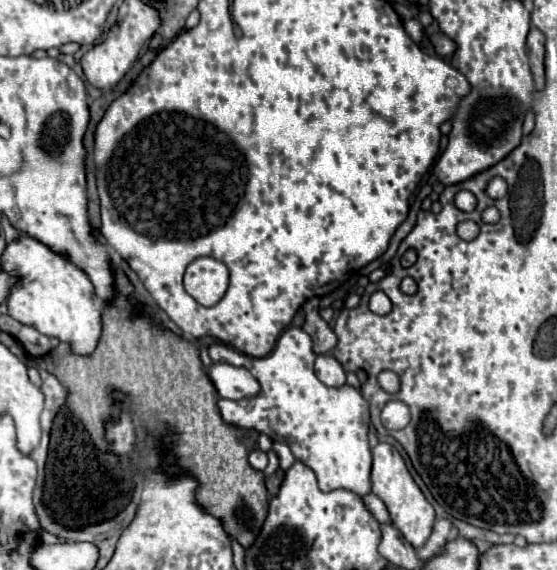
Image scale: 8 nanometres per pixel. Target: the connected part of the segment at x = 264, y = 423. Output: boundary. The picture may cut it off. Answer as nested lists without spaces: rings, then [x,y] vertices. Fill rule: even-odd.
[[[300,327],[286,329],[276,341],[274,351],[266,357],[250,357],[222,343],[210,345],[210,357],[216,363],[246,367],[260,381],[260,395],[248,399],[248,411],[222,411],[226,423],[256,429],[273,441],[284,441],[294,457],[306,463],[318,477],[322,491],[348,489],[364,497],[372,491],[370,469],[372,455],[368,447],[370,413],[358,389],[344,385],[340,389],[326,387],[318,381],[312,367],[312,339]]]

